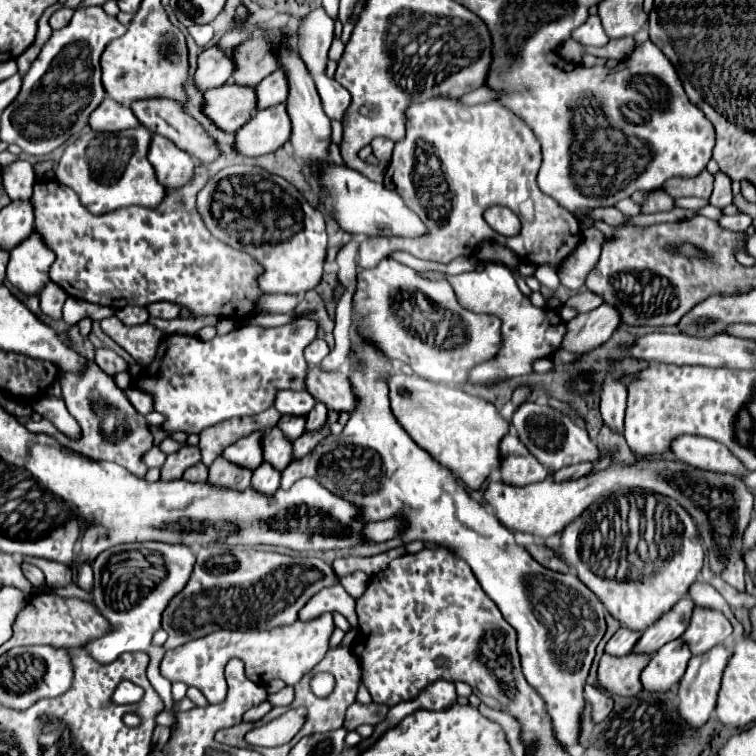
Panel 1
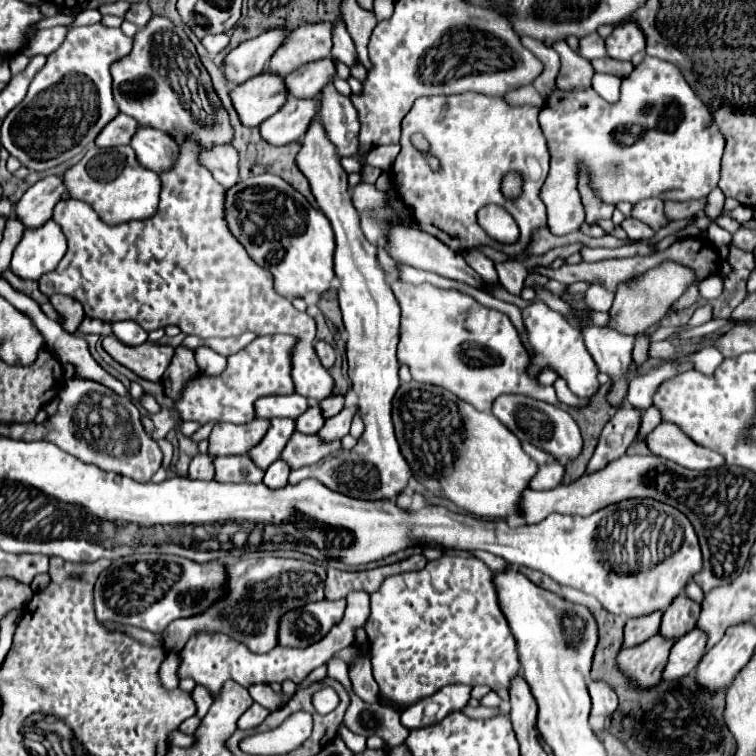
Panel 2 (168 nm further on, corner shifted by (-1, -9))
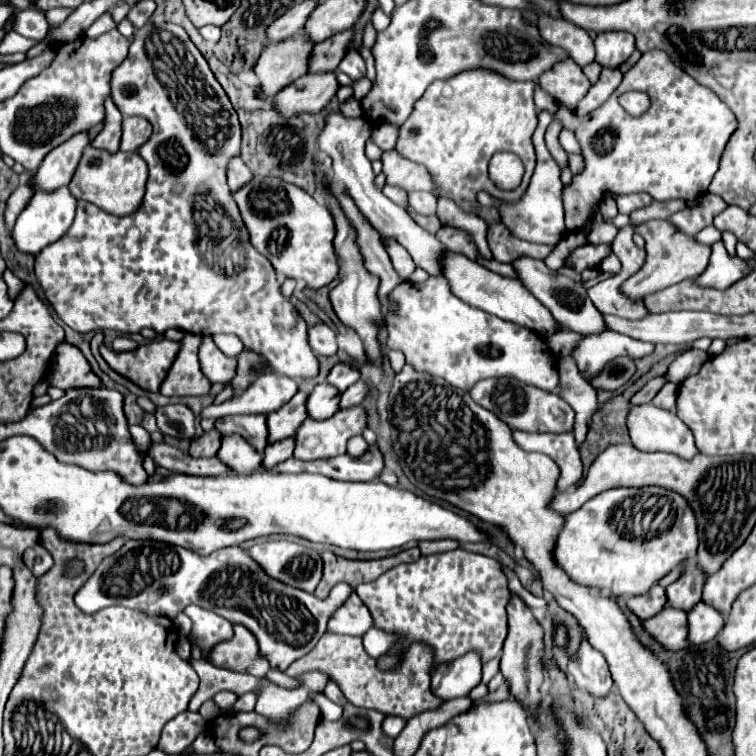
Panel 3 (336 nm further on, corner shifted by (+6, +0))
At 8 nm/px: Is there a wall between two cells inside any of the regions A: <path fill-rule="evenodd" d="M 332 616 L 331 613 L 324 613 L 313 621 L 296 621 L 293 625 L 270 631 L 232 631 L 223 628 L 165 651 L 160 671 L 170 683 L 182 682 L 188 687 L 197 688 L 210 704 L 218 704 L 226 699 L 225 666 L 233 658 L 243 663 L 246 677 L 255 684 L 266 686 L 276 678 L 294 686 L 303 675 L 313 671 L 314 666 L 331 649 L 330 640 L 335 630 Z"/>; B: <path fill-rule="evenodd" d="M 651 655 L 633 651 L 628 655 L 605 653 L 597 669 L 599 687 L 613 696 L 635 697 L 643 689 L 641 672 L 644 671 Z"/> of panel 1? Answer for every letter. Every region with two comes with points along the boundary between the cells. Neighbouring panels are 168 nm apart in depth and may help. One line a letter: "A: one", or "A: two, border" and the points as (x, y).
A: one
B: one

